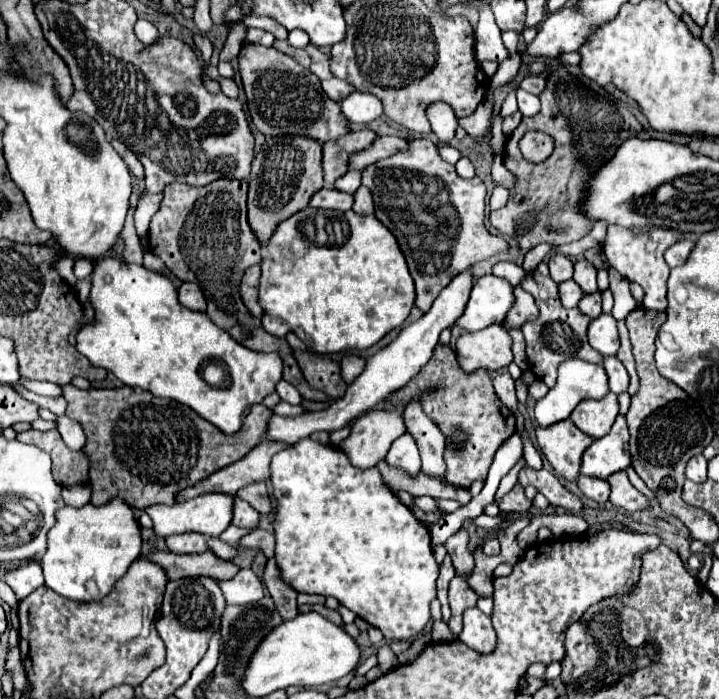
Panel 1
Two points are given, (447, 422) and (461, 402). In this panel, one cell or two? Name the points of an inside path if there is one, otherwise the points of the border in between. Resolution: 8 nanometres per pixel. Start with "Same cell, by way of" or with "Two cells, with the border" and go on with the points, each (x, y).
Same cell, by way of (450, 411)

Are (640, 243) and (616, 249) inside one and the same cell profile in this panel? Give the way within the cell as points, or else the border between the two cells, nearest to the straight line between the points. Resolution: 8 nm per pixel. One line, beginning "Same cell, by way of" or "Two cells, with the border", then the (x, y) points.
Same cell, by way of (628, 250)

